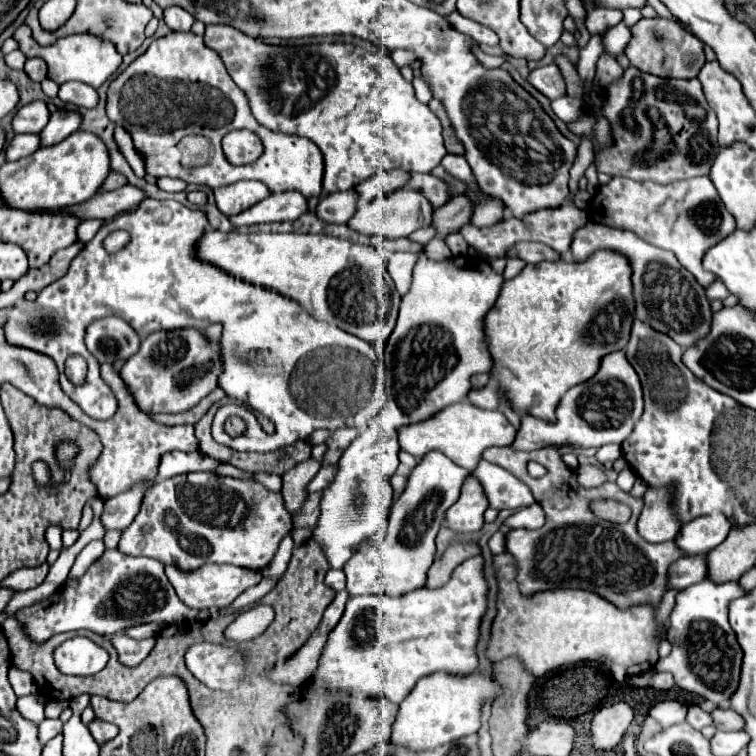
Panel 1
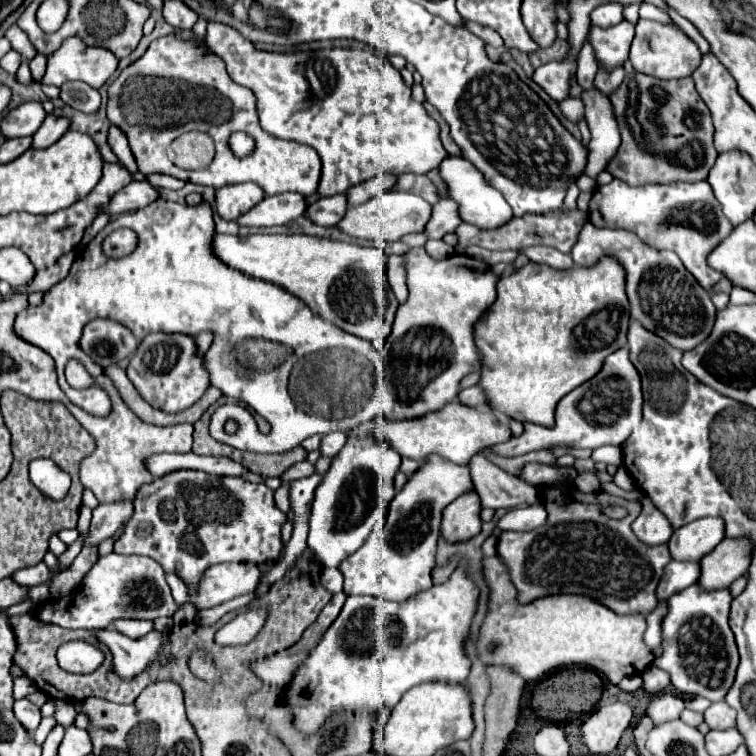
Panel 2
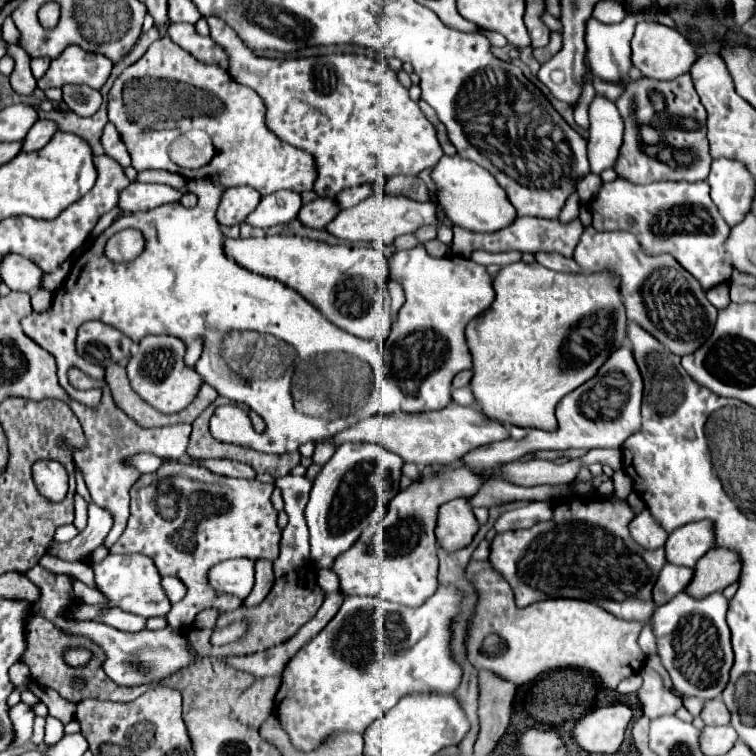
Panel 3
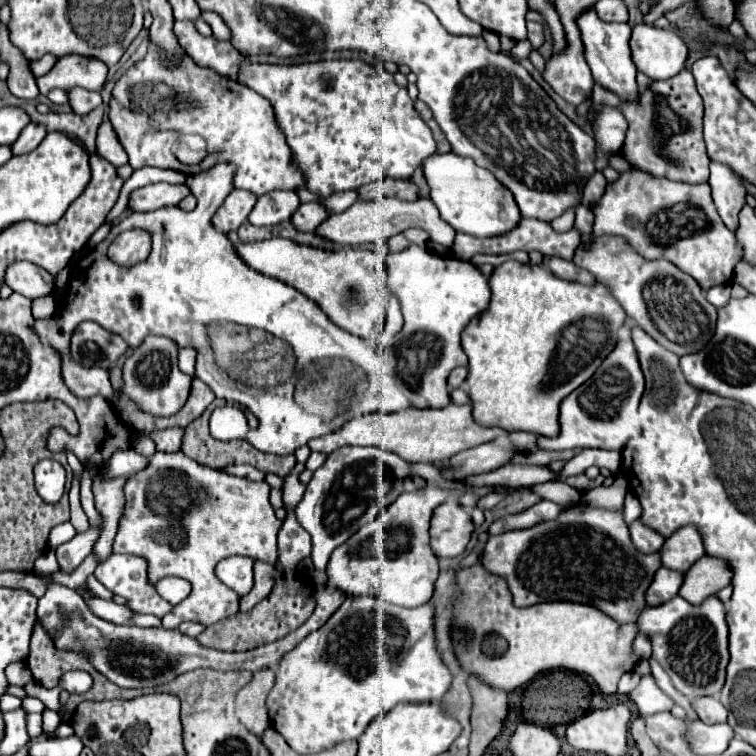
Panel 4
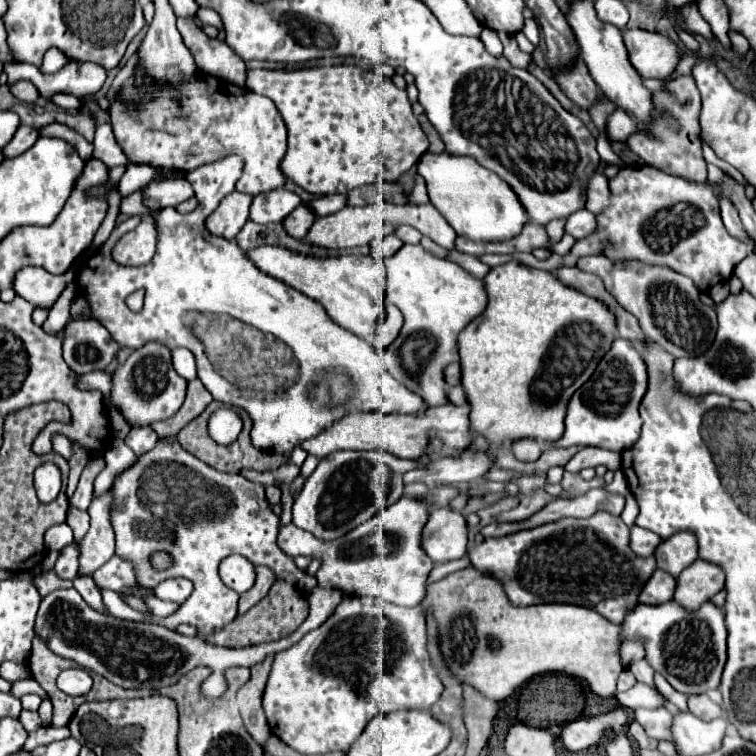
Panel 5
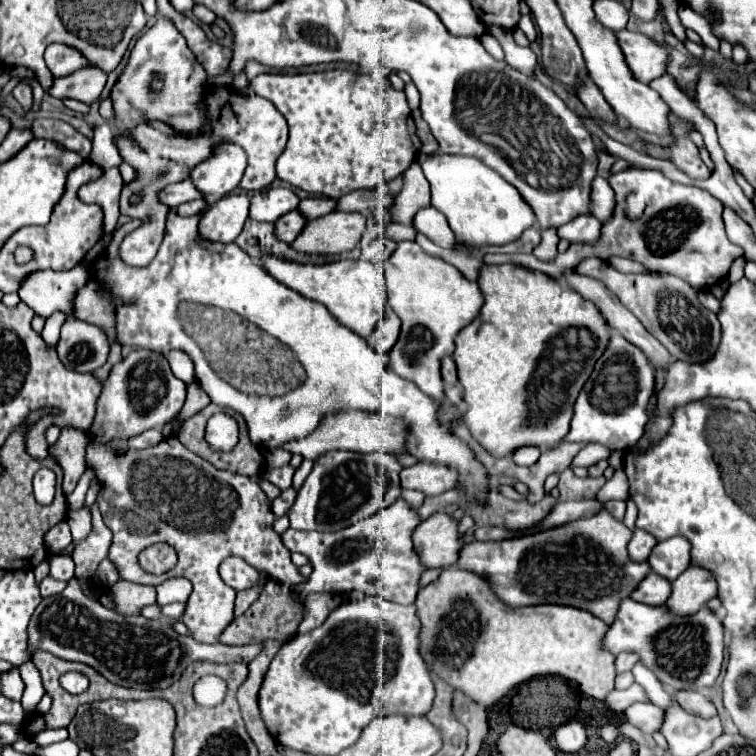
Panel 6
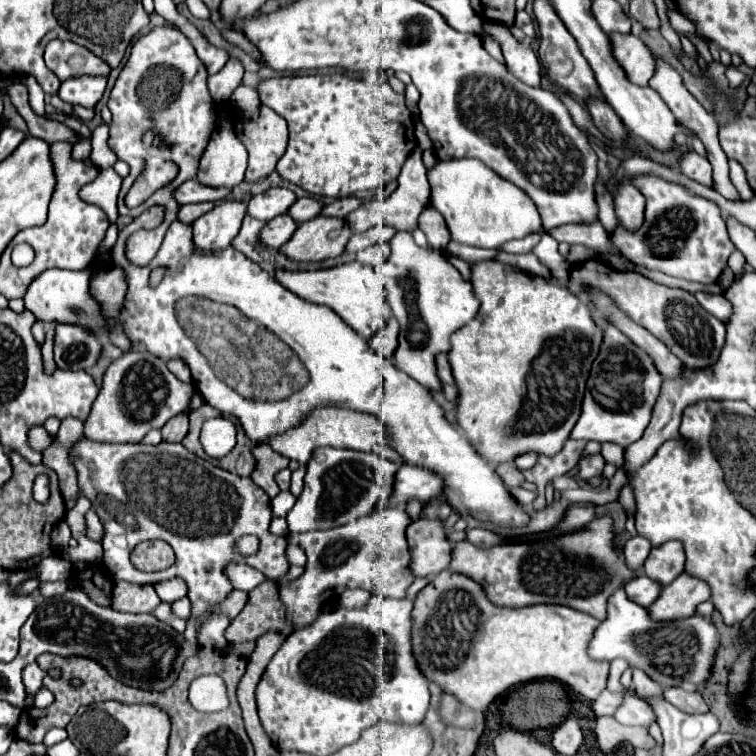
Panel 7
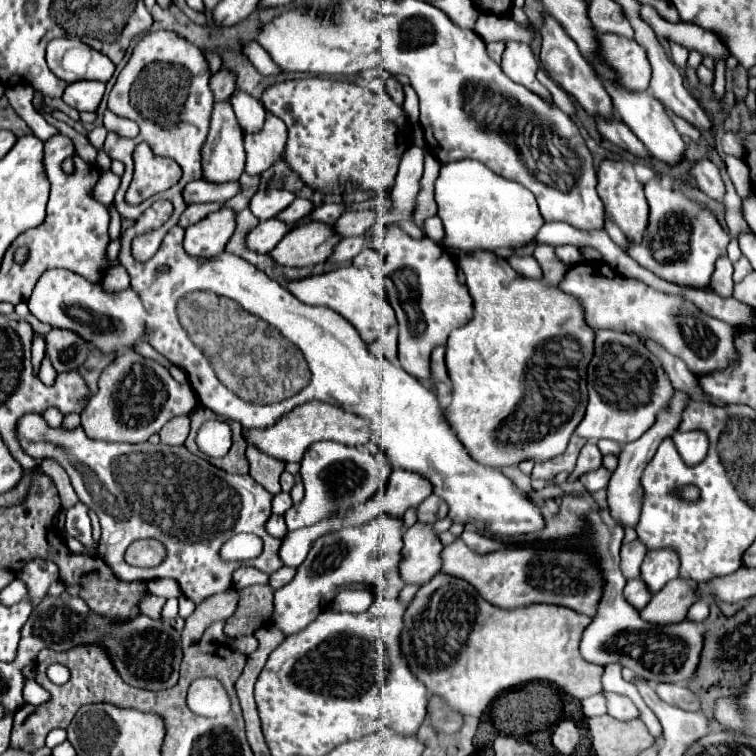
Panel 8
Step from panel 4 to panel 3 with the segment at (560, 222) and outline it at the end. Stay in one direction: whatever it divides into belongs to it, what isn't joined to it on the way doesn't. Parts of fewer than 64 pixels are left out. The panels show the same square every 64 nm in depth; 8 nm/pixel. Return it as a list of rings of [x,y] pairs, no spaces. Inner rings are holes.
[[[574,192],[572,194],[572,198],[568,198],[568,204],[562,208],[562,212],[560,212],[560,216],[558,216],[558,220],[560,222],[570,222],[570,220],[574,220],[576,216],[578,216],[578,208],[580,208],[580,202],[578,202],[578,194]]]

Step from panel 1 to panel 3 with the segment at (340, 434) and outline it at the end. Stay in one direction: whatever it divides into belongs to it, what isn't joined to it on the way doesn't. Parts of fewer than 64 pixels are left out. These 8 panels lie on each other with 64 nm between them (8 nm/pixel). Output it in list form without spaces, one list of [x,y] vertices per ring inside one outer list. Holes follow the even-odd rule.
[[[316,444],[316,450],[314,450],[314,454],[312,454],[312,462],[314,464],[326,464],[328,460],[330,460],[330,456],[334,454],[334,446],[332,444]]]

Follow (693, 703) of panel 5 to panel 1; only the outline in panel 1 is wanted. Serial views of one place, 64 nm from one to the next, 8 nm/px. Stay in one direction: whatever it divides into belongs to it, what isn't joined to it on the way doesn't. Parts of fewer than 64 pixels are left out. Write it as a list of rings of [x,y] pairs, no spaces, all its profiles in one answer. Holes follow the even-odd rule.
[[[716,706],[710,712],[716,730],[724,730],[724,732],[732,732],[732,730],[742,730],[744,724],[740,724],[740,714],[734,712],[732,708],[726,706]]]

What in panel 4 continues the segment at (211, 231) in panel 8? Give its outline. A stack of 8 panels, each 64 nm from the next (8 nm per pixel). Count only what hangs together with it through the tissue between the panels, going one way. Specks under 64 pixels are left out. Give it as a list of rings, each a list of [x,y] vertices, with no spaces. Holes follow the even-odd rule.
[[[232,190],[212,218],[214,228],[218,228],[224,234],[238,230],[246,222],[254,204],[256,204],[256,196],[250,194],[248,190]]]

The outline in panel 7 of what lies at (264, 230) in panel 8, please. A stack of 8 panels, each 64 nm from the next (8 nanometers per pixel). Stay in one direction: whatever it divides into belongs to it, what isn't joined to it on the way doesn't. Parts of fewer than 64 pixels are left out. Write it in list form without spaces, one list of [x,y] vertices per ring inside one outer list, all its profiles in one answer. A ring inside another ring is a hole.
[[[286,214],[276,216],[274,220],[270,220],[270,222],[264,224],[260,240],[262,240],[262,244],[266,244],[270,248],[278,248],[280,244],[284,244],[292,236],[292,232],[296,230],[296,226],[298,224],[290,216],[286,216]]]

